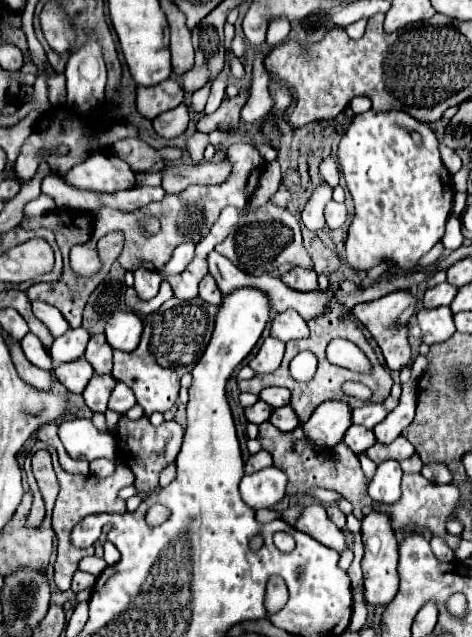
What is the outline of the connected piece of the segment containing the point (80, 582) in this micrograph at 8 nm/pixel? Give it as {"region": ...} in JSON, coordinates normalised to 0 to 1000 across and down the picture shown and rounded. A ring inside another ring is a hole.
{"region":[[[163,895],[163,898],[155,901],[150,926],[155,926],[155,929],[167,929],[167,926],[176,926],[176,923],[193,923],[193,920],[197,920],[197,914],[201,914],[201,904],[193,904],[193,901],[184,901],[184,898]]]}

